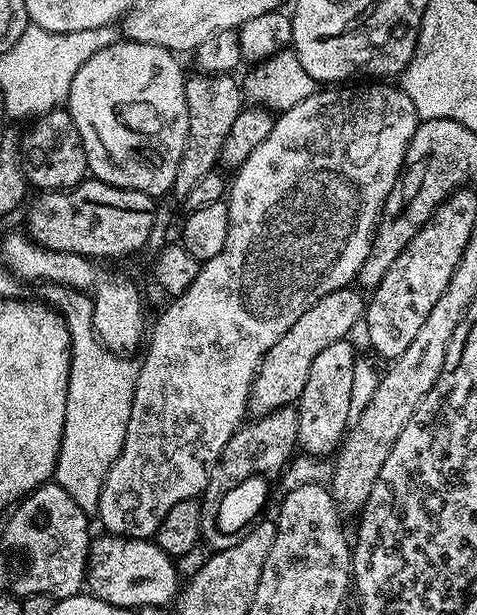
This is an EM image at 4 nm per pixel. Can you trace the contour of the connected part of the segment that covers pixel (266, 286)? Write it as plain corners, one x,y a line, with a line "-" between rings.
362,83
359,89
354,87
322,87
304,103
296,103
296,107
283,109
277,114
272,131
268,139
260,143
244,159
244,163
233,174
228,185
228,239
224,242
224,251
216,255
216,259
208,259
201,262
196,279
192,279
192,287
184,291
180,296
173,298
170,306
158,317
158,322
153,322
148,333
148,344
145,346
146,358
138,365
138,379
134,388
132,399
132,415
128,419
128,431
124,439
124,447
116,459
116,463
108,471
108,475
102,484
100,491
100,503
96,514
97,520
102,520
102,525
107,534
116,537
141,537
150,539
155,536
164,523
164,515
176,507
184,499
201,498
206,489
208,479
212,475
212,467
220,459
224,447
228,447
228,439
237,429
242,428
248,417
250,403
250,389
254,385
254,377
262,366
264,355
324,295
328,295
337,289
347,288
357,278
360,267
364,267
364,259
368,259
368,251
372,247
374,232
378,222
382,219
382,208
386,202
386,196
392,191
392,187
402,176
402,170
407,164
406,152
410,146
412,135
416,135
420,124
420,118
413,106
412,100
403,89
394,83

